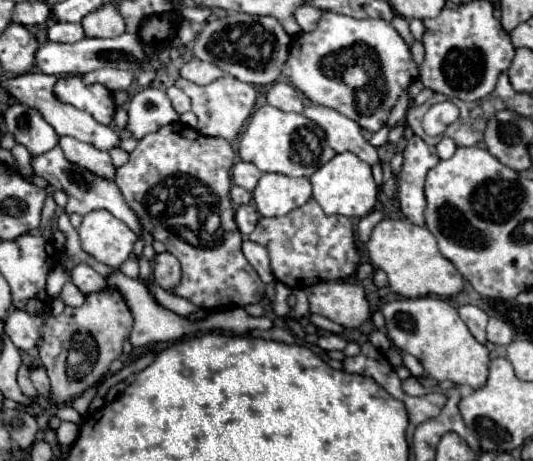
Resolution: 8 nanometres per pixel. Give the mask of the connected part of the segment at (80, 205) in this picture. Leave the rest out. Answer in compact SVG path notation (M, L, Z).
M53 147L53 149L47 151L47 153L41 153L41 155L31 157L31 167L33 167L33 171L35 171L37 175L45 177L55 189L65 191L65 195L67 195L67 199L69 199L69 201L67 201L67 207L65 207L65 213L67 213L67 215L71 215L71 213L87 215L87 213L97 211L97 209L107 209L109 213L113 213L115 217L119 217L121 221L125 221L137 235L141 233L141 223L139 223L139 219L135 217L135 213L127 207L127 203L125 203L119 187L117 187L115 183L103 179L103 177L97 177L97 175L93 175L93 173L89 173L89 171L73 165L73 163L69 163L69 161L65 159L61 147Z

